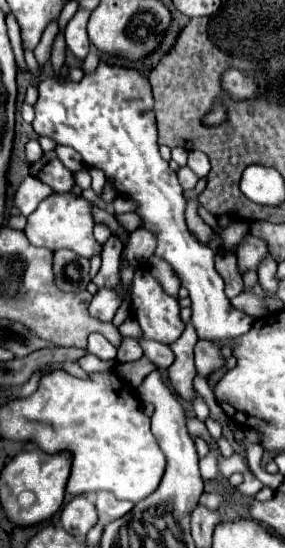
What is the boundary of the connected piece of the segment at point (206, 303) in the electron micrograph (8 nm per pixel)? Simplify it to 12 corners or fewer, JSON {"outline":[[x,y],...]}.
{"outline":[[148,79],[40,81],[34,131],[100,169],[188,289],[200,339],[246,333],[158,153]]}

